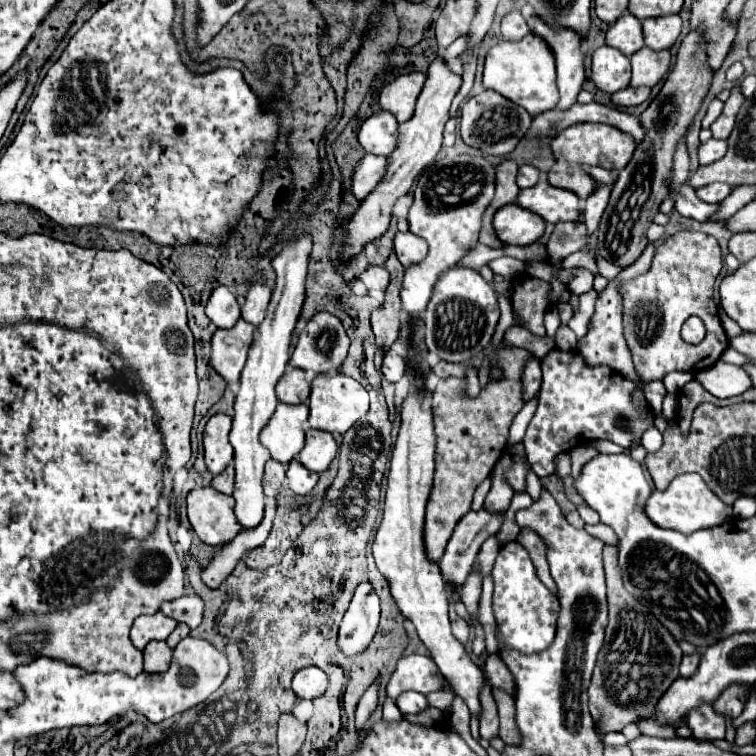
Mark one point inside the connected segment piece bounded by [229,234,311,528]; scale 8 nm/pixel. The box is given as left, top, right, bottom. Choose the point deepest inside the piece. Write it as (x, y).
(255, 403)

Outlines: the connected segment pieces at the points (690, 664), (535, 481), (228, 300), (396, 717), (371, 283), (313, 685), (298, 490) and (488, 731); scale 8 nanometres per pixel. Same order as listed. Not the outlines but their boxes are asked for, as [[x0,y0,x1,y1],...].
[[681,652,701,678],[527,468,541,500],[205,286,241,328],[383,696,403,722],[359,266,389,292],[293,668,327,698],[287,460,319,494],[479,690,499,740]]

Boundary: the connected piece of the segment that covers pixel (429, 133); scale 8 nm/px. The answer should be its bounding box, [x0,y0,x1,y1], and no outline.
[341,56,461,262]

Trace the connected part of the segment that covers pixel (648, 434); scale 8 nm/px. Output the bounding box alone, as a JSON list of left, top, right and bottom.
[641,424,661,452]

